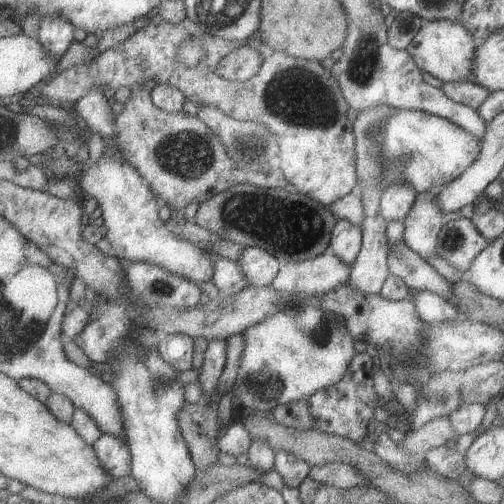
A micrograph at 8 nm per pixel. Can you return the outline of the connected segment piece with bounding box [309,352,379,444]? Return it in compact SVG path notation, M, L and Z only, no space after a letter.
M356 353L345 377L335 385L327 386L313 395L309 402L316 422L315 428L329 435L339 435L363 444L369 433L369 420L375 416L377 408L377 390L373 371L375 364L369 354Z

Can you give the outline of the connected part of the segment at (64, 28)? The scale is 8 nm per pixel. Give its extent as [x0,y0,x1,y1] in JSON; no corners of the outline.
[39,13,75,59]

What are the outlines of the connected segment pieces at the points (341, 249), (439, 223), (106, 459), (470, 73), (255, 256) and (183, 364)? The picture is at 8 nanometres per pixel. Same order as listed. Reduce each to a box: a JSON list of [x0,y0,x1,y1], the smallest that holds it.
[[330,219,364,266],[404,190,449,261],[94,434,132,479],[406,20,477,82],[238,247,283,287],[157,334,195,371]]

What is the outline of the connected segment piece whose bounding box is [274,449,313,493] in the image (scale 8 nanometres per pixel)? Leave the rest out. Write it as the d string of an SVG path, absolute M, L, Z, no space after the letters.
M284 449L276 452L274 469L282 476L288 493L299 491L303 482L310 477L312 468L305 460Z

